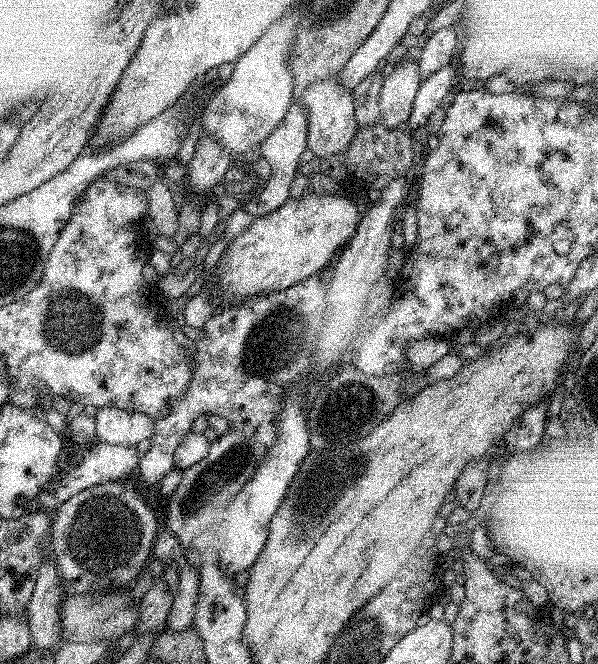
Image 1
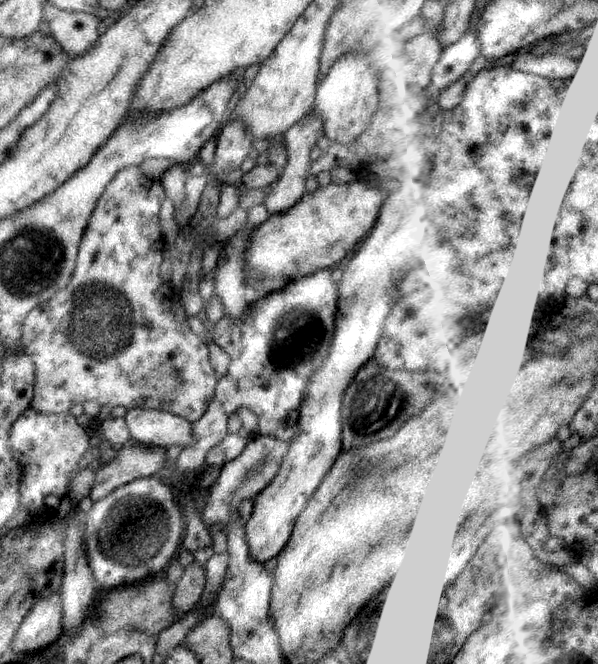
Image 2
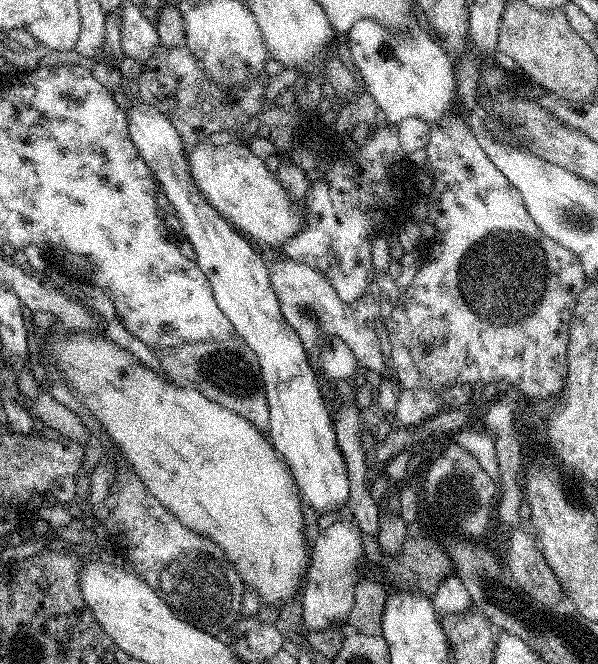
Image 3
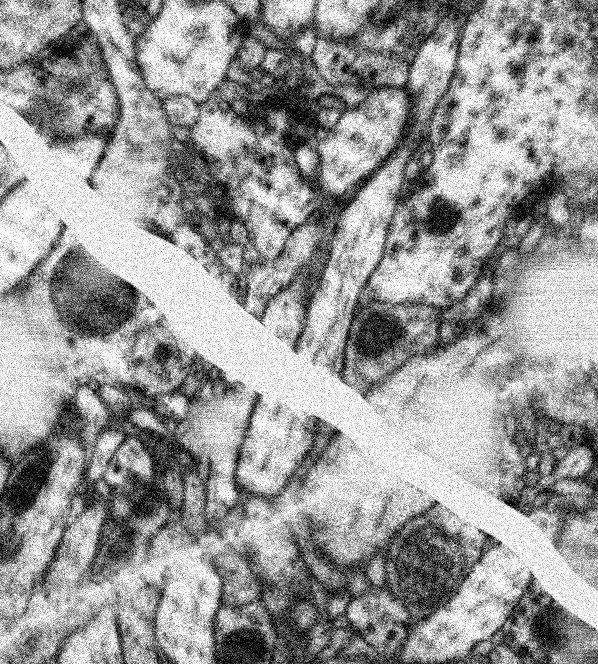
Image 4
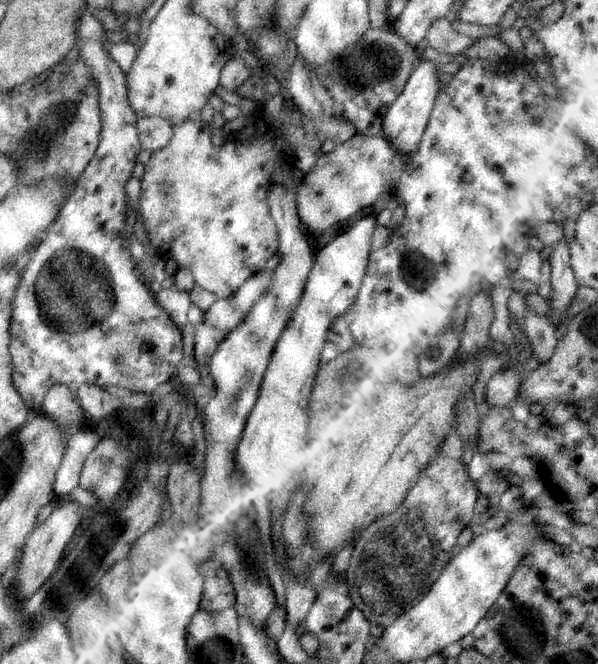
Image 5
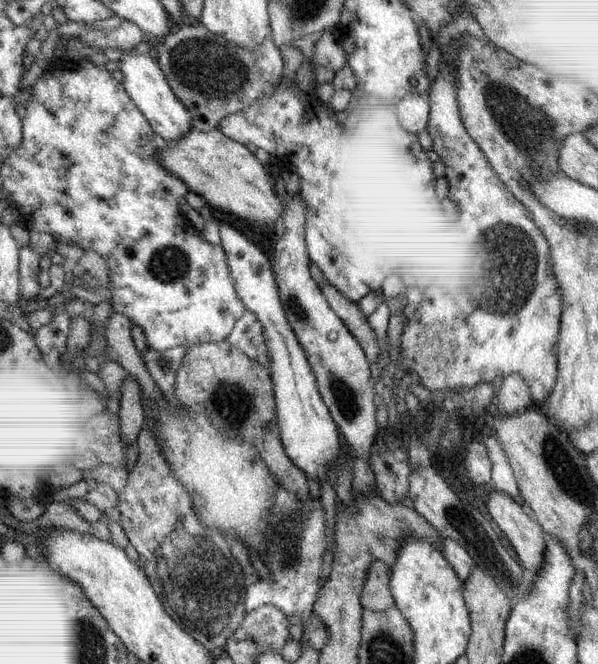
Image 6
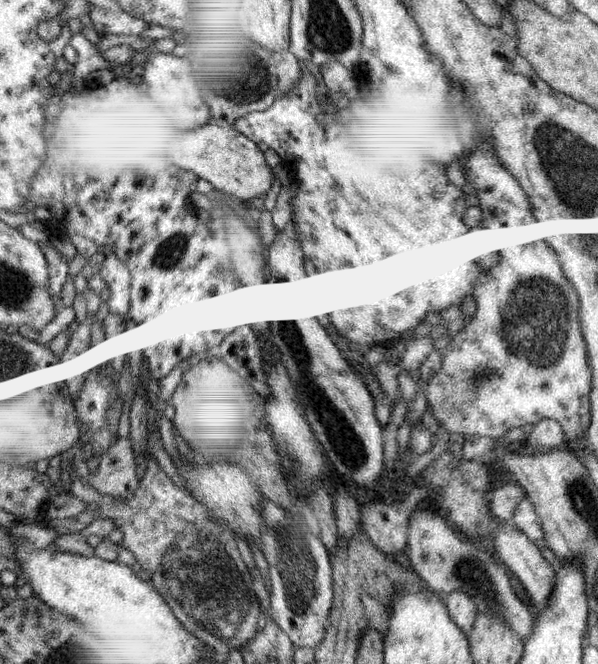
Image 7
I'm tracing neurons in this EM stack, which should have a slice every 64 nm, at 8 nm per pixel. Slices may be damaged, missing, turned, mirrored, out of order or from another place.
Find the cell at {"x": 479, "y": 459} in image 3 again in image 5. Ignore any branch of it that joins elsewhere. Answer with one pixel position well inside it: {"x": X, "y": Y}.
{"x": 81, "y": 444}

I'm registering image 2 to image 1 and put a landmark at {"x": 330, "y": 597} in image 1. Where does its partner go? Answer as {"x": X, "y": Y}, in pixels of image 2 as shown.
{"x": 349, "y": 588}

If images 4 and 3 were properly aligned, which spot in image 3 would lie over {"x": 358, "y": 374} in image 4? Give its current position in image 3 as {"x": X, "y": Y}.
{"x": 256, "y": 409}

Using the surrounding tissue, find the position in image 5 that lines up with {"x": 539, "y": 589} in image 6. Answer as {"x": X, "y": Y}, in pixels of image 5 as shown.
{"x": 31, "y": 601}

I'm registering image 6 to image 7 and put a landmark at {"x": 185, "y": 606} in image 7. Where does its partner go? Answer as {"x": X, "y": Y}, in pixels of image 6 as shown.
{"x": 176, "y": 600}

